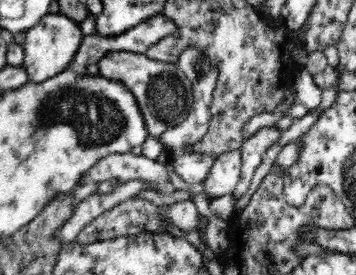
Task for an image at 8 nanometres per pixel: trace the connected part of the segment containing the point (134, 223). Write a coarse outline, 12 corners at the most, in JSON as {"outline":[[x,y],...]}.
{"outline":[[122,201],[99,214],[75,242],[160,232],[157,207]]}

